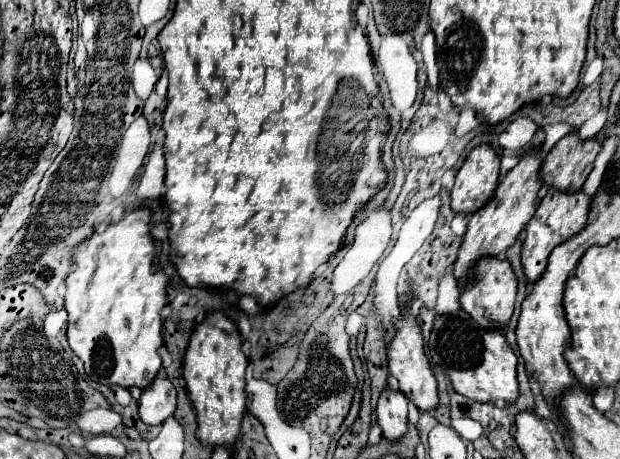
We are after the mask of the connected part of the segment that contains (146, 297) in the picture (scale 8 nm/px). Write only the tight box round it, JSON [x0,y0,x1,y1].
[66,209,166,391]

